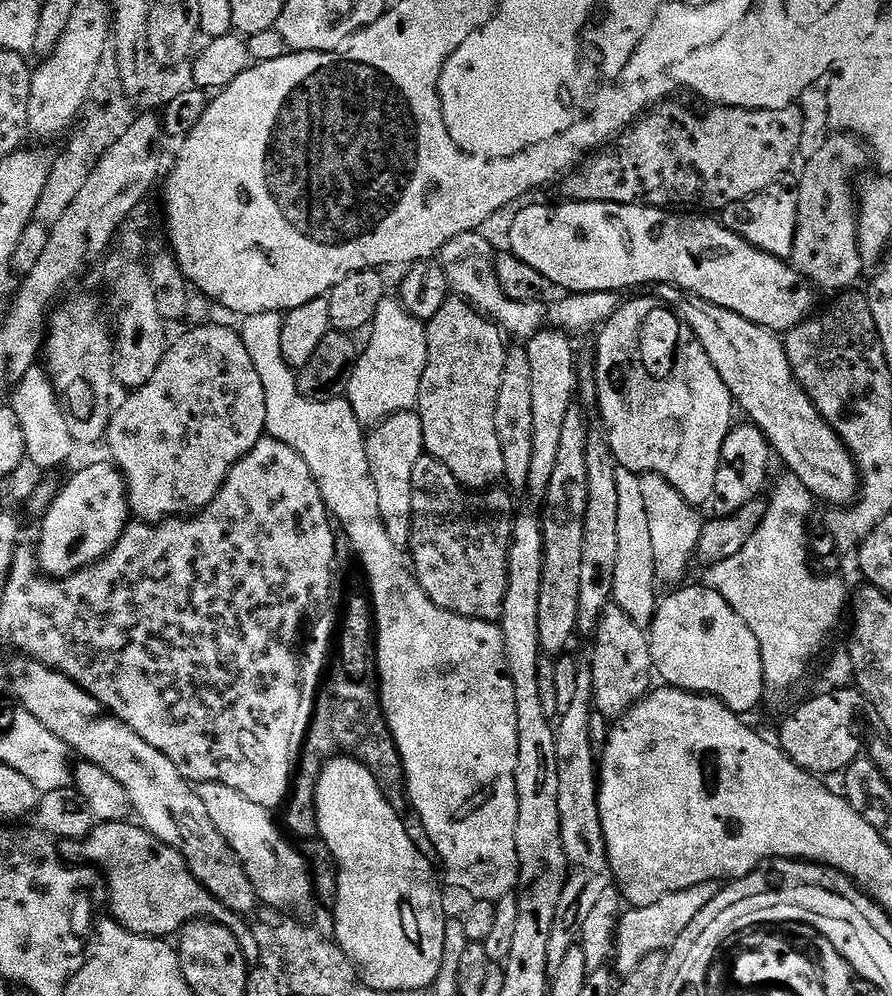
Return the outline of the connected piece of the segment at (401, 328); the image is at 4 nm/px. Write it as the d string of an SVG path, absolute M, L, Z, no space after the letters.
M385 298L374 314L370 331L367 333L368 345L363 345L362 351L357 355L356 365L352 377L348 379L346 398L358 418L358 422L365 426L381 424L399 412L410 412L416 408L418 394L422 386L422 374L426 370L428 357L428 334L425 321L414 318L400 305L399 299Z

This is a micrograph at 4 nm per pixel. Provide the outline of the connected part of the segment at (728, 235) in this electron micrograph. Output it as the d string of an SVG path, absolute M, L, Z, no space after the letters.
M577 200L575 202L563 202L564 204L532 204L529 208L524 208L512 220L512 225L508 228L507 247L526 266L534 266L538 274L544 276L549 285L557 284L564 288L565 293L575 294L578 292L619 292L627 293L627 288L640 288L643 284L655 286L657 284L673 284L678 286L686 294L706 298L706 302L714 302L714 306L722 306L726 310L734 310L734 314L742 314L750 322L754 322L763 328L769 328L771 332L777 334L787 334L794 326L798 326L803 320L807 320L812 308L811 287L800 288L802 277L788 260L779 260L776 256L766 254L758 250L750 242L746 242L738 234L734 234L720 223L719 219L708 214L693 214L688 210L665 210L654 208L646 204L607 204L606 202L594 202L593 200Z

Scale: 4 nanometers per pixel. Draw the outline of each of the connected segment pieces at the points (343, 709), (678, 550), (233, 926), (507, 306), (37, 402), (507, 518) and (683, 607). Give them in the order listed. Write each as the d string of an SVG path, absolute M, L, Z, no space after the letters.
M320 698L316 701L316 709L312 711L312 724L308 727L308 733L304 739L304 748L300 752L298 767L294 773L294 783L290 789L290 799L286 804L288 813L284 816L285 821L283 820L286 828L286 823L288 823L289 829L287 828L287 831L291 833L297 841L308 840L311 836L315 837L317 835L316 783L318 782L320 772L323 770L325 763L341 754L351 754L376 775L376 780L380 784L382 794L388 799L390 806L394 806L396 812L404 814L409 811L408 781L404 778L404 763L400 757L396 739L392 737L392 731L388 728L388 720L384 717L384 707L381 706L379 699L324 700L324 698Z
M646 472L640 476L642 482L642 502L646 505L646 518L650 518L650 542L654 545L654 570L656 571L656 579L661 585L676 584L679 585L684 575L688 572L688 563L693 563L696 554L696 543L700 537L702 527L702 519L695 507L686 502L686 498L682 498L682 494L678 494L678 490L674 490L674 486L670 486L670 482L666 482L666 478L662 478L653 472Z
M97 823L88 836L79 841L81 861L95 866L102 873L106 881L106 892L108 888L108 900L112 903L111 919L121 924L128 932L133 932L139 936L155 936L157 938L172 938L179 933L180 929L190 920L212 920L216 924L226 926L238 938L238 946L242 954L250 962L261 959L257 939L252 933L253 925L243 916L239 916L234 910L222 906L198 878L186 866L182 854L166 842L159 840L154 834L150 834L139 823Z
M483 231L463 232L458 238L450 238L438 253L441 268L448 287L459 299L467 300L476 311L488 317L497 328L509 337L529 338L539 332L544 323L544 308L540 300L518 302L511 300L496 281L496 262L492 244L484 237Z
M40 366L29 368L12 389L10 399L14 414L18 414L18 422L22 422L22 434L26 434L27 463L36 468L56 468L66 463L72 456L74 441L47 371Z
M425 454L414 462L410 564L416 583L435 604L442 606L442 610L475 620L499 621L508 585L508 550L512 542L514 519L511 495L511 491L500 486L491 490L466 488L458 482L458 478L454 478L454 474L450 474L447 466L433 456Z
M684 588L659 601L650 625L652 666L665 685L714 696L737 714L752 712L766 696L762 650L754 630L714 589Z

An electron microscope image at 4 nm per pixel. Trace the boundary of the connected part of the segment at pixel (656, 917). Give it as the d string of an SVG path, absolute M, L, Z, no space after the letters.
M698 882L698 886L690 886L686 890L678 890L674 894L666 894L666 898L658 898L658 902L650 902L650 906L641 908L629 907L621 915L615 930L614 965L615 971L621 977L629 976L634 970L638 970L638 962L646 958L651 952L664 952L672 947L672 944L682 934L682 930L689 926L690 922L720 892L721 885L717 882Z

